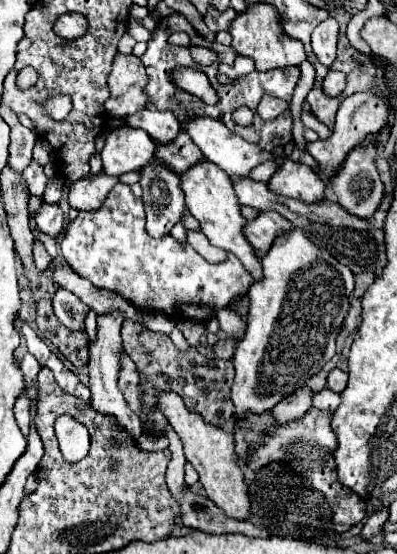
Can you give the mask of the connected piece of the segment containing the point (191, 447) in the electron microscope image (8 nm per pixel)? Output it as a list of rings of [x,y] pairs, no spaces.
[[[176,393],[160,395],[160,411],[164,413],[164,417],[170,421],[172,429],[182,439],[186,461],[192,463],[192,467],[198,471],[200,483],[202,483],[208,499],[214,501],[214,505],[220,507],[226,517],[246,521],[250,517],[250,497],[248,497],[248,485],[246,485],[244,471],[238,465],[238,455],[234,453],[232,433],[204,425],[202,417],[196,417],[196,413],[184,409],[184,401],[180,401],[180,397],[176,397]]]

